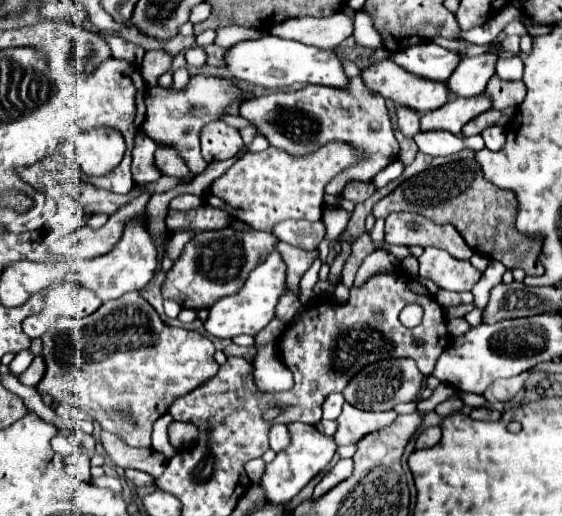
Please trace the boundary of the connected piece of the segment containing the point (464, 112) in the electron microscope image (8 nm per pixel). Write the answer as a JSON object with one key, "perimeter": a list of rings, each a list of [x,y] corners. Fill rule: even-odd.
{"perimeter":[[[486,94],[472,98],[450,98],[442,108],[422,114],[420,130],[448,130],[458,134],[464,124],[468,124],[478,114],[492,108],[492,100]]]}

